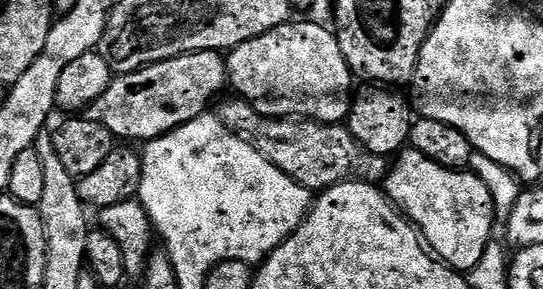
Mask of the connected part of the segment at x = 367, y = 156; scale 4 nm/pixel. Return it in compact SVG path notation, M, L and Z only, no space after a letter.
M223 100L217 106L216 116L231 131L256 146L271 163L280 167L280 171L287 173L293 181L306 189L331 189L333 185L345 181L381 186L390 174L391 162L388 158L384 155L372 155L372 151L363 149L362 144L354 138L352 131L345 124L323 125L320 121L309 119L265 117L246 101L234 100Z

